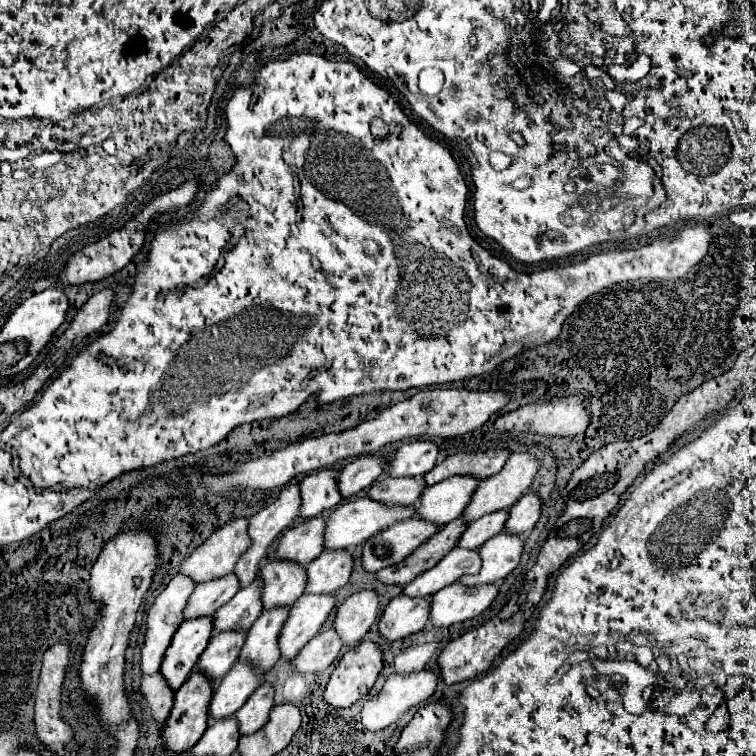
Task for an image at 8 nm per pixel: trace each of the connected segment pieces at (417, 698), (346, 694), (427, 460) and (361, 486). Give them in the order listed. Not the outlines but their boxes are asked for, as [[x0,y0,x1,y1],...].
[[360,670,438,732],[324,642,382,708],[388,440,438,478],[336,456,388,498]]

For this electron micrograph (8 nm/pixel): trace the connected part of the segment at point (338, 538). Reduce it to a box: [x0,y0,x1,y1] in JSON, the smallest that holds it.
[324,496,414,550]

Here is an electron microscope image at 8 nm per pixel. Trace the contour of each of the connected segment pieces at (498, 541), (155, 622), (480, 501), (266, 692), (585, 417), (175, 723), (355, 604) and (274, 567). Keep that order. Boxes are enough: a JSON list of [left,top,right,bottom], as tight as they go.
[[458,536,524,586],[140,576,194,676],[460,454,538,522],[234,682,274,736],[494,396,590,436],[160,672,212,754],[334,590,380,644],[258,560,306,608]]

